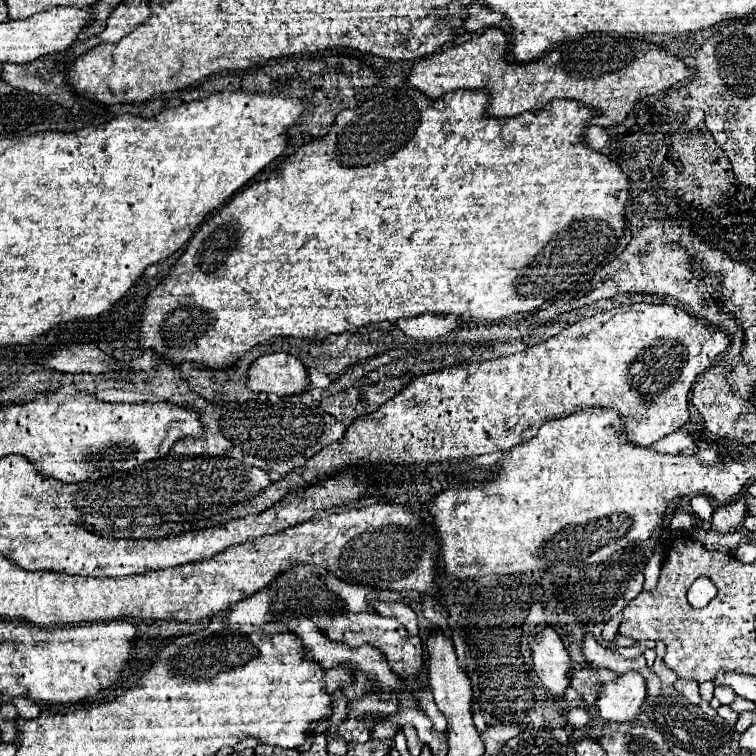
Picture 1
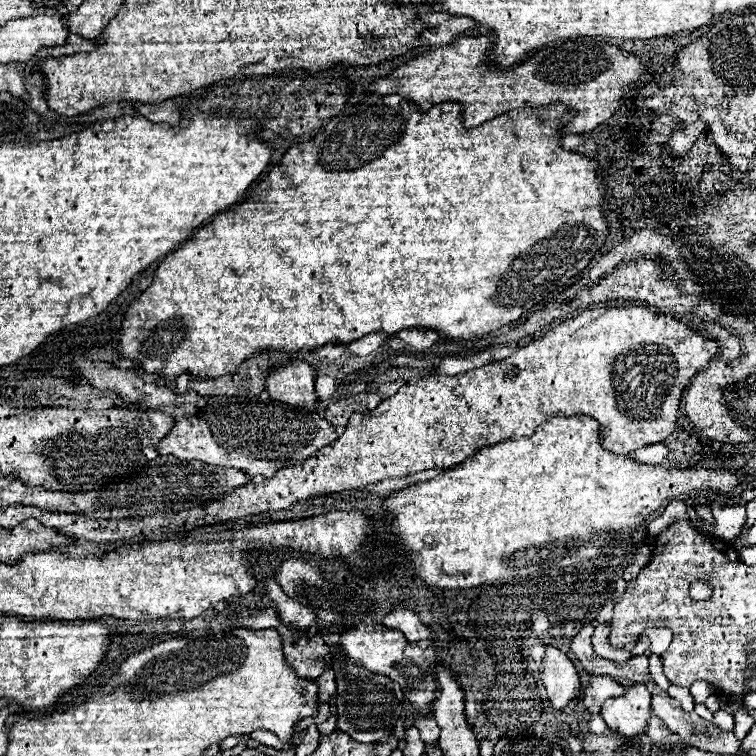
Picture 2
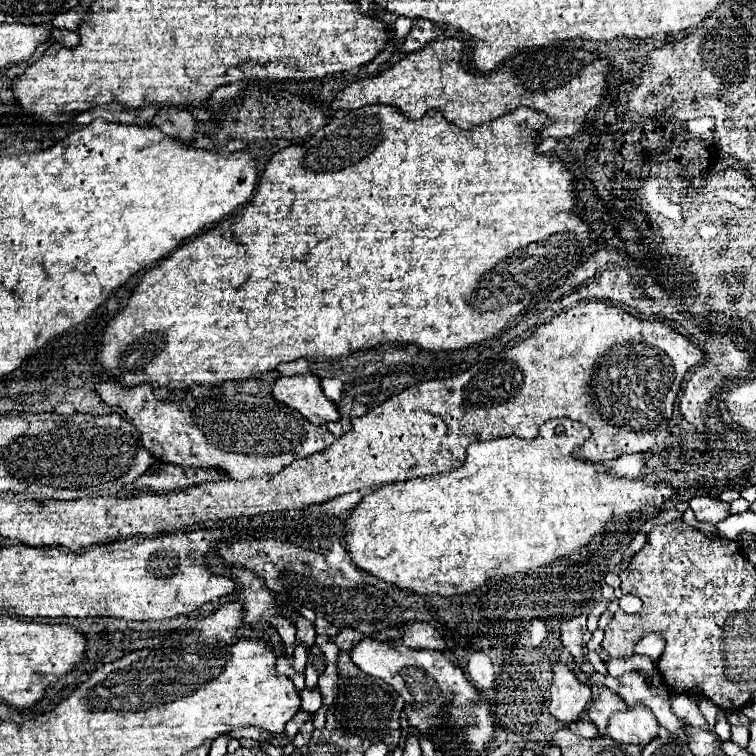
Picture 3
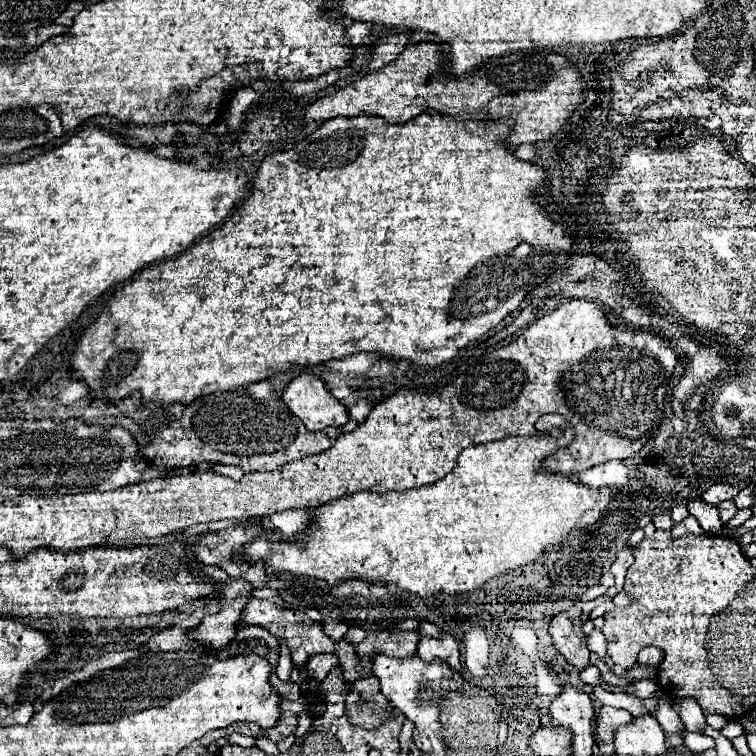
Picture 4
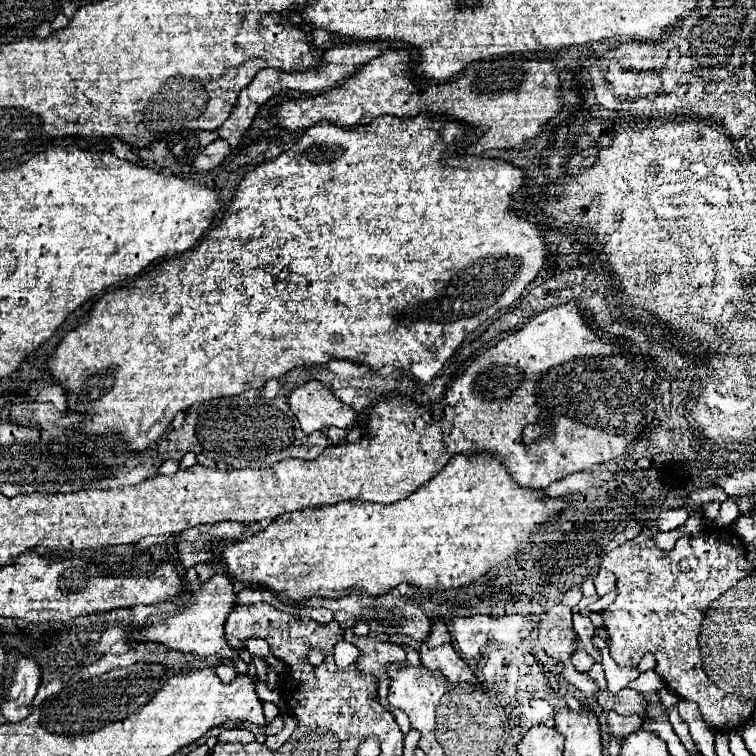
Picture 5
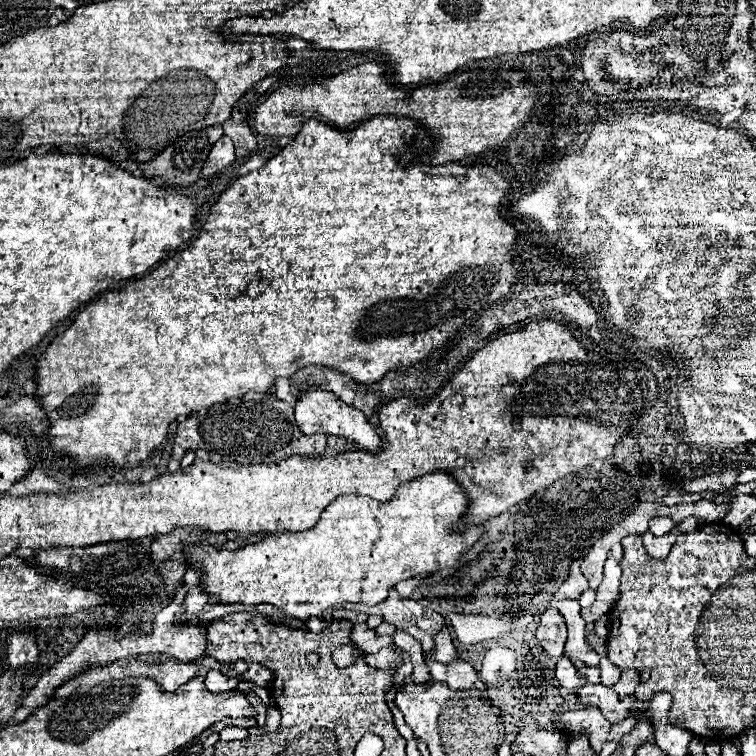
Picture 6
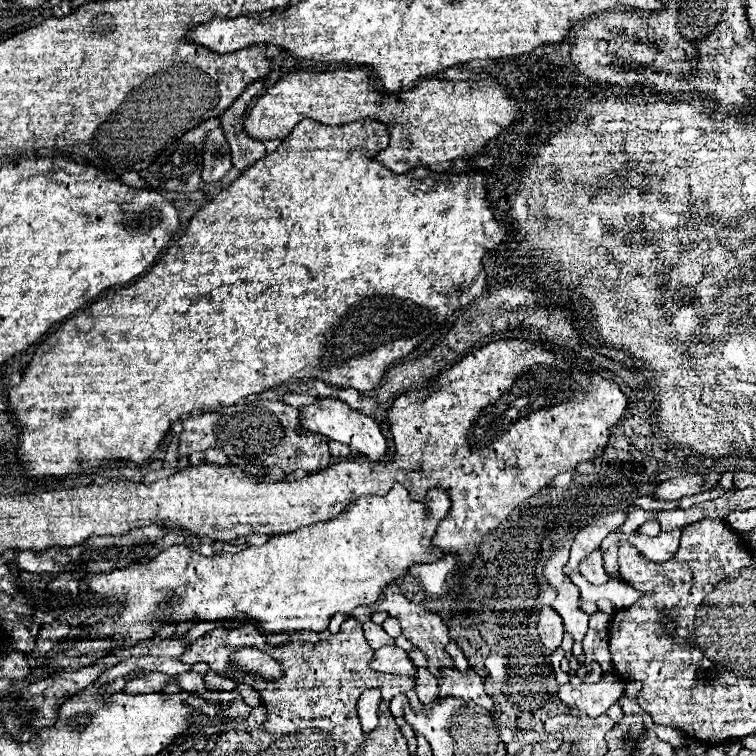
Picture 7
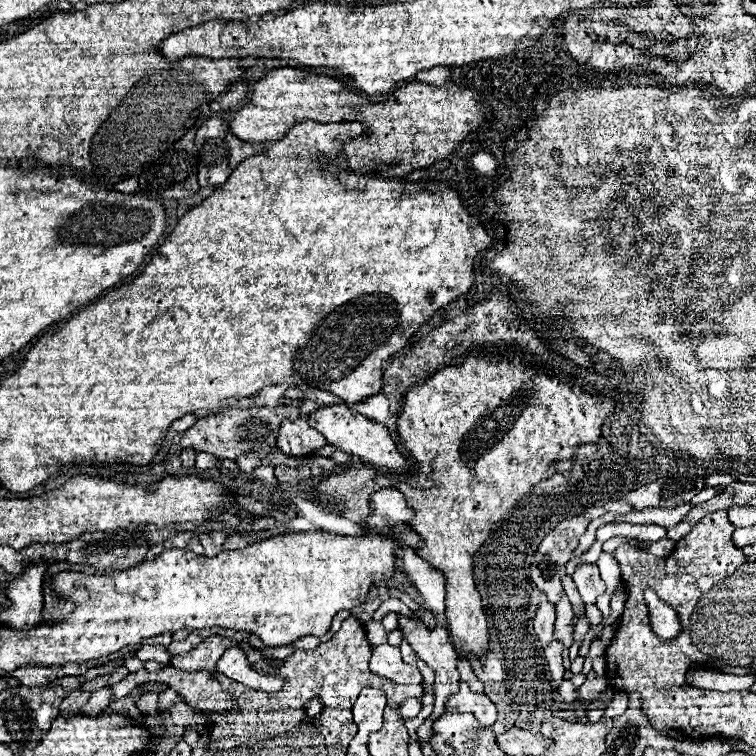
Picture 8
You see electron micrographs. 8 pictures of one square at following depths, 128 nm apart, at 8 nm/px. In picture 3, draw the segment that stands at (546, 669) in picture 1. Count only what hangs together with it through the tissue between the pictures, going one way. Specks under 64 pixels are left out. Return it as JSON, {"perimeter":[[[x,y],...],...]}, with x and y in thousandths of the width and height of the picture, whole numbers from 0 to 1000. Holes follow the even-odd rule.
{"perimeter":[[[733,878],[733,899],[730,899],[730,926],[728,944],[741,955],[759,958],[770,950],[780,929],[780,910],[765,902],[759,889],[746,878]]]}

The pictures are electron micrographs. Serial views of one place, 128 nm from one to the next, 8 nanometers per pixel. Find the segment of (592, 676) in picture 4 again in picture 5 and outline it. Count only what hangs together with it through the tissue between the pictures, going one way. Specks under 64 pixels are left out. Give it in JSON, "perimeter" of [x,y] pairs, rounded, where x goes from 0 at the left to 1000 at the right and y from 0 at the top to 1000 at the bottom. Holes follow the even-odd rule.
{"perimeter":[[[762,849],[762,860],[757,862],[754,876],[759,878],[759,884],[762,884],[765,889],[778,889],[788,873],[786,873],[786,870],[783,870],[772,857],[770,857],[767,849]]]}

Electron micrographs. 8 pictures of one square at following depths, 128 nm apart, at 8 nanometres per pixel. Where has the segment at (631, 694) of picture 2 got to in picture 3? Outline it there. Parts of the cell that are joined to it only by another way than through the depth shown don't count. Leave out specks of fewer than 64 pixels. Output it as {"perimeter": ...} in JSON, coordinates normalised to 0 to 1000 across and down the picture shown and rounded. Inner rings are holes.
{"perimeter":[[[841,931],[831,934],[828,942],[815,942],[802,963],[804,974],[820,984],[854,987],[870,976],[870,955],[860,937]]]}

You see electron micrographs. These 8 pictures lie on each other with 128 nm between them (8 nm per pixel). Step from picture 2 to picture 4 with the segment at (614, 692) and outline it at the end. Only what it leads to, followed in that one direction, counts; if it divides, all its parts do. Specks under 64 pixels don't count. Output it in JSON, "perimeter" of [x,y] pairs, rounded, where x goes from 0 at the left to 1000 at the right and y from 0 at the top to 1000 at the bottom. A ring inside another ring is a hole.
{"perimeter":[[[796,934],[791,939],[791,950],[788,950],[788,971],[791,979],[796,979],[799,984],[807,984],[812,979],[812,968],[820,960],[833,958],[839,950],[831,939],[823,937],[810,937],[810,934]]]}

